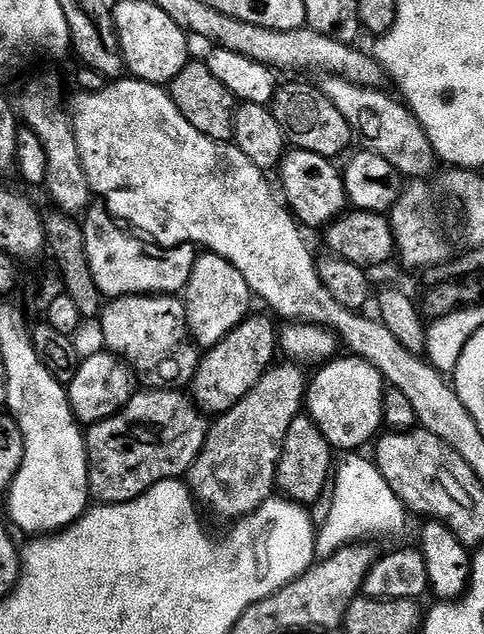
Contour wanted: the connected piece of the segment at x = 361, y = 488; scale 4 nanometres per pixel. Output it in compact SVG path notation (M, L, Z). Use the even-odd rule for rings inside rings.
M358 452L345 453L344 460L339 461L336 475L334 478L334 496L330 504L328 516L322 526L319 527L316 535L315 554L316 560L328 560L337 551L342 548L349 547L370 535L374 536L398 536L406 528L406 518L408 511L404 507L404 503L394 494L394 490L390 489L390 484L382 477L380 468L368 457L368 459L360 456Z

